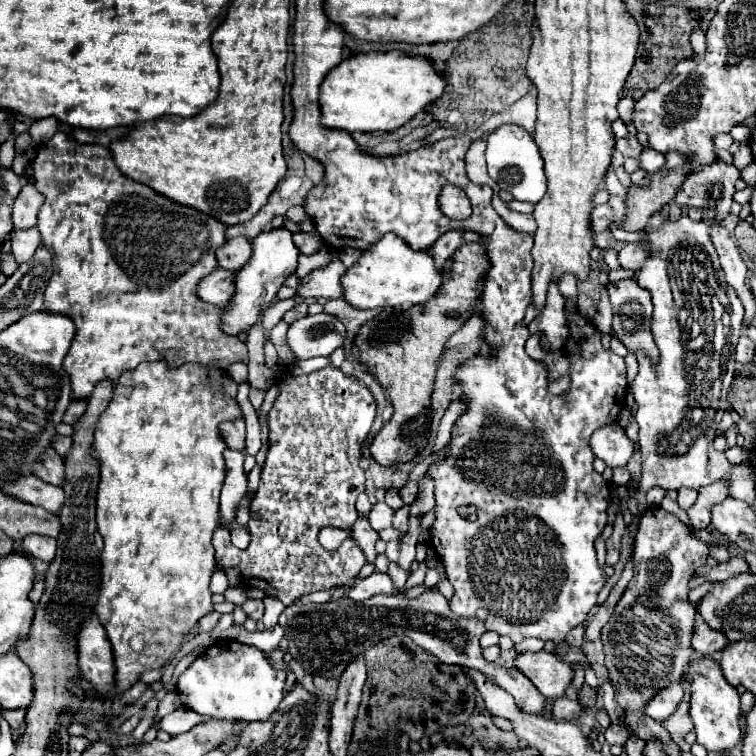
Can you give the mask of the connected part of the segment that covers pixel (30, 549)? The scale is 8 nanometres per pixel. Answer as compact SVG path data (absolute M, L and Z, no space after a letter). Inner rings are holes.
M31 535L23 539L23 553L27 553L33 559L41 559L51 563L55 557L55 549L57 549L57 541L53 537L45 537L45 535Z

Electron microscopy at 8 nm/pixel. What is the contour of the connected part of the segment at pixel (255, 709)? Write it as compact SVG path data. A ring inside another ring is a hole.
M237 641L215 643L199 655L177 681L177 693L187 709L213 719L245 723L267 721L283 699L283 687L285 671L273 669L267 655L257 647Z

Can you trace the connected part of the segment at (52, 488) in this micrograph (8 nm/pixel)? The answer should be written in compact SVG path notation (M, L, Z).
M35 475L21 477L19 481L7 481L1 485L1 489L9 497L19 497L21 501L39 505L51 513L59 513L59 509L63 507L63 489L57 485L45 483Z

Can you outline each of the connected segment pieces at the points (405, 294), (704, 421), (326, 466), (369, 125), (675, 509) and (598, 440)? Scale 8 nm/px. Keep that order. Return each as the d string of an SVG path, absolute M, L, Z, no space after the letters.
M387 233L381 241L371 245L353 267L343 273L343 299L355 309L375 309L375 307L411 307L429 301L439 285L441 271L435 269L435 263L427 251L413 251L397 235Z
M683 213L677 221L667 219L661 227L645 227L647 239L641 241L649 253L645 265L637 271L637 283L651 293L653 299L653 315L651 315L651 331L653 339L659 347L659 361L651 363L645 353L637 353L639 375L631 385L631 393L637 401L635 421L639 425L639 445L641 445L641 463L643 477L639 485L639 494L629 500L629 510L633 519L643 516L644 497L651 487L663 489L701 489L713 481L727 481L729 495L733 499L747 501L753 505L755 499L755 475L748 464L731 465L723 451L713 449L713 433L711 433L711 417L695 417L695 409L687 409L687 365L683 365L683 357L687 357L687 349L683 349L683 329L679 329L679 309L675 309L675 293L671 293L671 253L679 249L679 245L689 247L713 247L715 249L707 224L692 221L687 213Z
M325 367L299 377L285 373L279 385L281 393L267 415L269 451L261 471L259 489L251 497L251 545L241 551L231 543L227 533L215 535L213 547L223 569L237 569L243 581L251 584L251 588L267 590L271 597L283 601L283 605L289 607L307 593L335 589L349 583L365 565L365 555L353 543L353 539L345 539L339 549L327 551L319 545L317 535L323 527L339 527L347 531L359 517L355 511L355 499L365 491L365 475L359 467L359 457L361 443L365 441L375 419L375 399L365 385L359 385L357 379L341 373L335 367Z
M401 51L353 55L331 69L321 83L321 125L347 133L395 131L441 97L443 91L445 79L423 57L409 57Z
M665 497L661 504L660 507L664 509L665 511L674 514L677 516L684 524L689 526L689 519L688 515L685 511L683 511L677 504L676 501L671 500L668 497Z
M617 423L599 427L595 431L591 435L591 449L595 457L605 461L605 465L611 469L627 465L633 455L633 443L627 439L625 431Z

